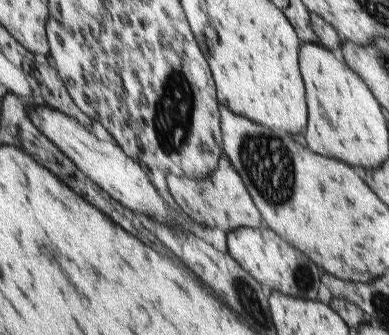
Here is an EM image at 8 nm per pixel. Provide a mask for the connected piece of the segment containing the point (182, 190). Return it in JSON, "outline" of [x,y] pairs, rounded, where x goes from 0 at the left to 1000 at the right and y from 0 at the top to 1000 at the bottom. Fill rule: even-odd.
{"outline":[[[578,451],[558,487],[558,504],[527,534],[460,528],[450,516],[432,513],[427,531],[445,594],[496,660],[532,672],[532,678],[558,678],[578,693],[609,684],[609,678],[674,678],[679,672],[666,624],[656,615],[625,549],[625,534],[599,499],[599,487],[589,481]]]}

